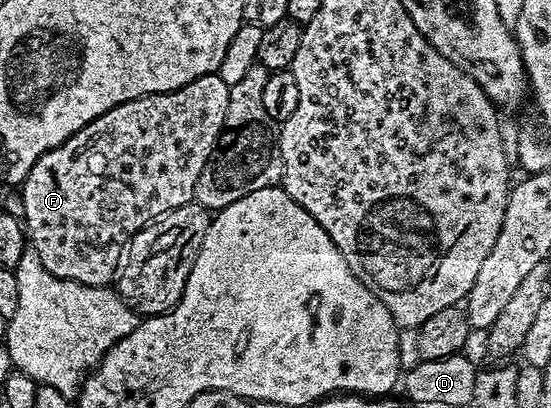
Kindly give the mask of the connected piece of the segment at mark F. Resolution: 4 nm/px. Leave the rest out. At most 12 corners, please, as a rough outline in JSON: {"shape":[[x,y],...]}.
{"shape":[[217,72],[116,104],[20,184],[42,267],[109,287],[194,201]]}

